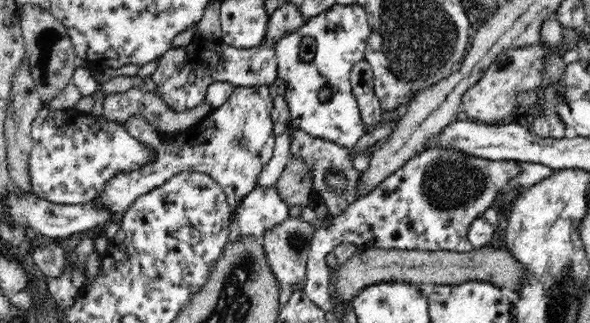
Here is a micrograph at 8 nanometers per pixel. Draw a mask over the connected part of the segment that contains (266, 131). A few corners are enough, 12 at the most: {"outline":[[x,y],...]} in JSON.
{"outline":[[269,86],[163,140],[143,115],[122,122],[154,150],[92,200],[116,220],[180,172],[208,174],[234,211],[274,155]]}

